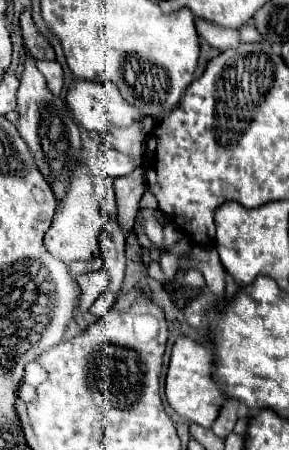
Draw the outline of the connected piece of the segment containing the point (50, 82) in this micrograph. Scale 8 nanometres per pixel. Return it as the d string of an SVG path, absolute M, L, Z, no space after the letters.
M39 61L37 69L45 75L47 79L47 87L59 95L63 89L63 67L59 65L59 61Z

